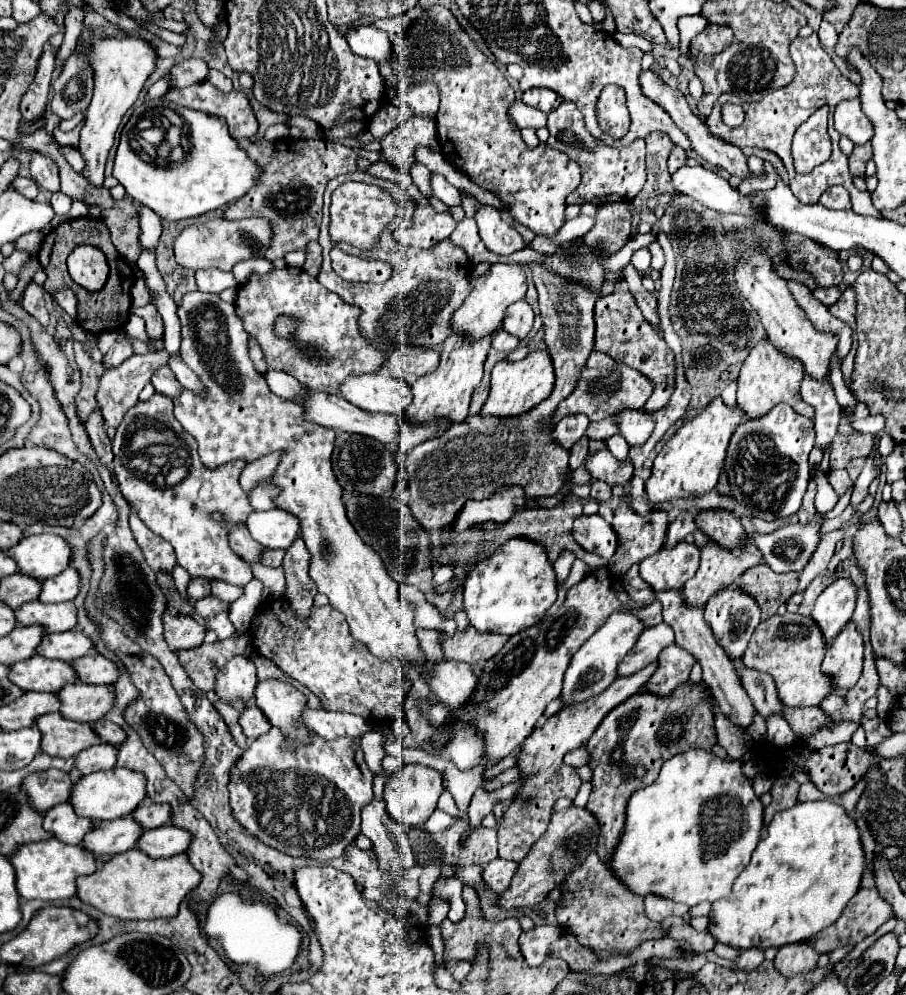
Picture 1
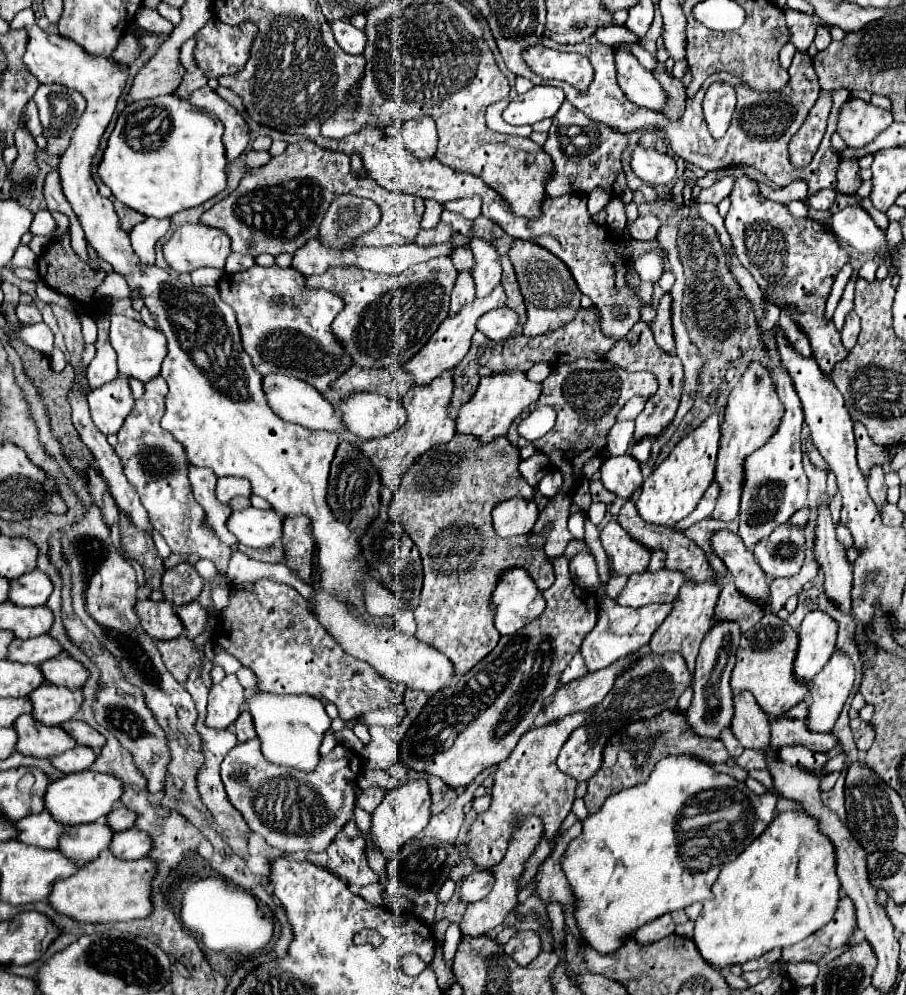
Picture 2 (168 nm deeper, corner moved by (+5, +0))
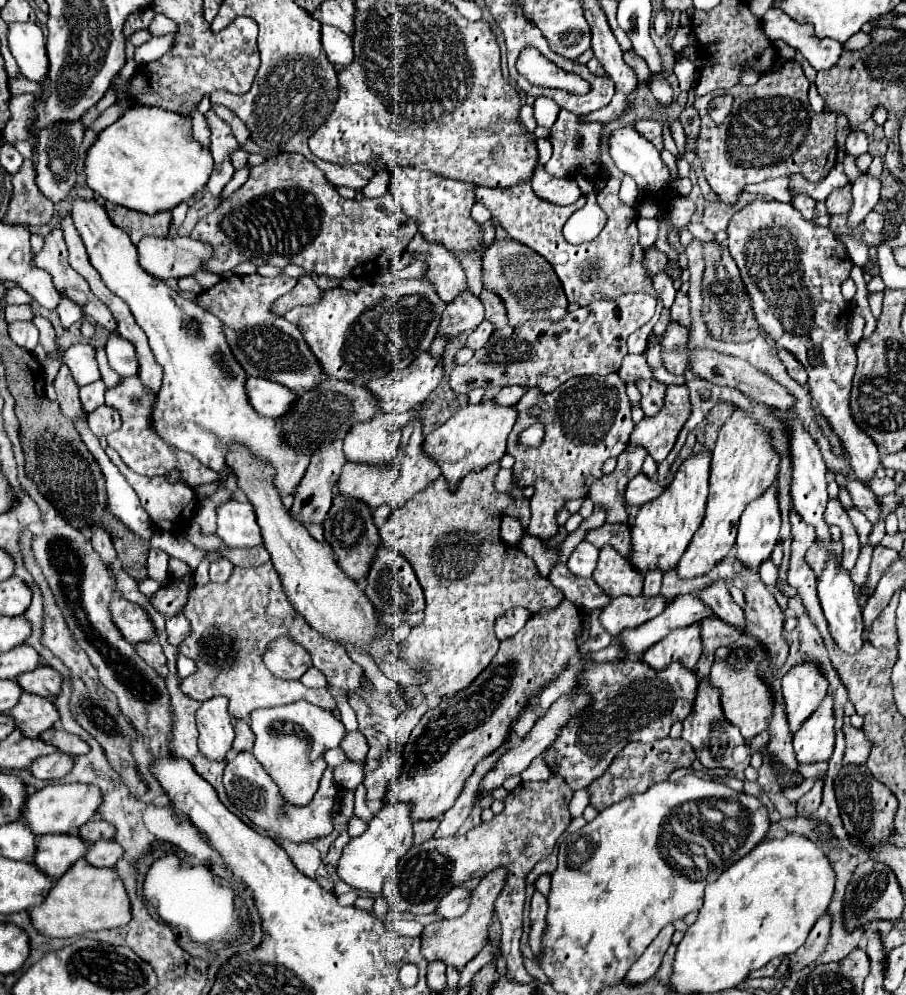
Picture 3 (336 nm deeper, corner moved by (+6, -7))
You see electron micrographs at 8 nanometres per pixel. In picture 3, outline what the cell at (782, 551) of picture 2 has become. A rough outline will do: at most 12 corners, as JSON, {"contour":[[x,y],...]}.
{"contour":[[771,560],[759,568],[761,582],[773,586],[777,582],[779,568]]}

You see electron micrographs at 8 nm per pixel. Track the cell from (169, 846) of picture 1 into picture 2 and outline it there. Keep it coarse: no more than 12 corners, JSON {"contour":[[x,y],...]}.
{"contour":[[138,827],[114,833],[110,851],[120,859],[142,859],[152,839]]}

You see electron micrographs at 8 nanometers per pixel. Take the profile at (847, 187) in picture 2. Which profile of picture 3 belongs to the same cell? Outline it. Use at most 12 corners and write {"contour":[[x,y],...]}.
{"contour":[[851,186],[835,190],[825,200],[829,216],[847,214]]}

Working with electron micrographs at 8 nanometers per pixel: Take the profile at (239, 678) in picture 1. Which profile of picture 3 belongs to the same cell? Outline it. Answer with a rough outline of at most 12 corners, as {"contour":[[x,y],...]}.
{"contour":[[229,700],[197,710],[199,752],[225,760],[233,742]]}

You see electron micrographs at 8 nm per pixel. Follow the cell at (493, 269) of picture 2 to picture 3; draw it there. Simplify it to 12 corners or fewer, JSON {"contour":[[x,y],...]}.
{"contour":[[469,290],[441,314],[437,338],[449,344],[475,330],[485,318],[483,304]]}

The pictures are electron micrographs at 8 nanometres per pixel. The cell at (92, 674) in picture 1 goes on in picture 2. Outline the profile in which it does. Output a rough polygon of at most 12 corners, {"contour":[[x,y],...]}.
{"contour":[[68,653],[42,663],[54,685],[82,689],[90,671]]}

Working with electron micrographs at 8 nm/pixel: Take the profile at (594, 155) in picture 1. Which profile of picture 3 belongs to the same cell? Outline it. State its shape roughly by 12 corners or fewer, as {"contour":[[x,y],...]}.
{"contour":[[561,110],[551,128],[557,178],[601,178],[601,124]]}

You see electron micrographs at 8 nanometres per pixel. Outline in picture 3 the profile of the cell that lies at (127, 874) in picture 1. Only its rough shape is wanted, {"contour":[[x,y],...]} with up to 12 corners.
{"contour":[[77,860],[29,910],[47,938],[125,926],[113,868]]}

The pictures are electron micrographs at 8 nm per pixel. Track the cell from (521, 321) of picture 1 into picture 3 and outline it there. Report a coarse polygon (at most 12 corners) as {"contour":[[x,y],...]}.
{"contour":[[483,320],[473,330],[465,346],[479,350],[489,340],[495,326]]}

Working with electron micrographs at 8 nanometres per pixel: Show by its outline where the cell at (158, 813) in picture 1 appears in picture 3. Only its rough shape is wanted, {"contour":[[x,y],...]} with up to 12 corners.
{"contour":[[91,818],[81,826],[85,842],[111,840],[115,828],[101,818]]}

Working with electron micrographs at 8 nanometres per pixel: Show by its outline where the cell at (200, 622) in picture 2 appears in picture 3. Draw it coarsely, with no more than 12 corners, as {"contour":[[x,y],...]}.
{"contour":[[183,614],[167,620],[167,640],[179,646],[191,634]]}

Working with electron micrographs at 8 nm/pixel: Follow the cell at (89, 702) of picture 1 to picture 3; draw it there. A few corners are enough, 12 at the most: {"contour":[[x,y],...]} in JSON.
{"contour":[[27,692],[7,714],[27,738],[59,722],[53,700]]}

